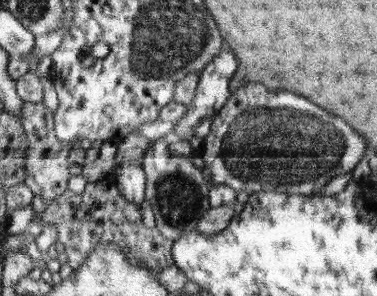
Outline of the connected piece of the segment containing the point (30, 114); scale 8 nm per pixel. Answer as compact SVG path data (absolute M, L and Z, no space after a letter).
M25 102L22 110L22 123L27 135L27 174L25 183L36 196L43 197L47 202L60 197L70 183L72 175L80 175L86 163L86 149L80 147L78 140L62 141L55 132L55 113L44 103Z

